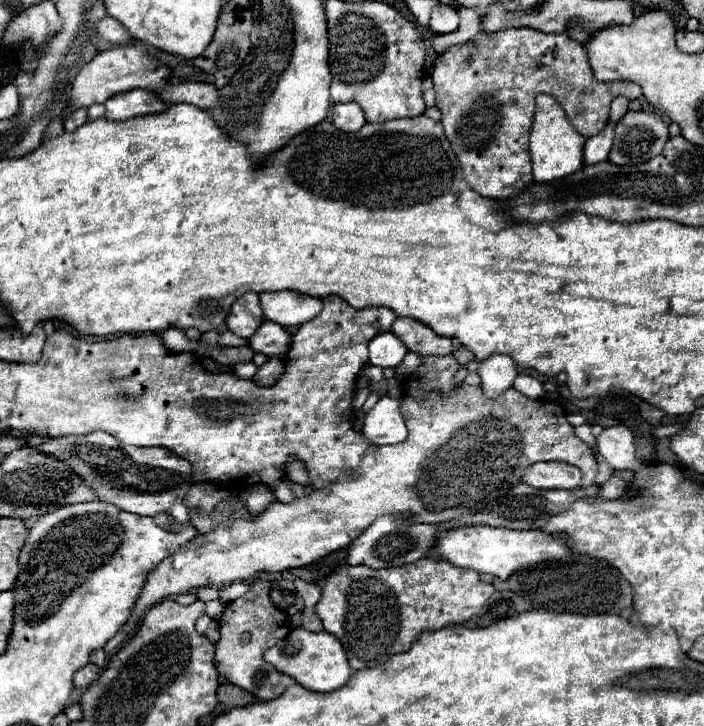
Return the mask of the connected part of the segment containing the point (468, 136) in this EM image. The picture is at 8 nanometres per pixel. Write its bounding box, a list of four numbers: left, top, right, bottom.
[432,27,642,199]

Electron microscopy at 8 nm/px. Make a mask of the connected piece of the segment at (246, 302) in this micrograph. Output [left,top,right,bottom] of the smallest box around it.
[226,291,264,337]

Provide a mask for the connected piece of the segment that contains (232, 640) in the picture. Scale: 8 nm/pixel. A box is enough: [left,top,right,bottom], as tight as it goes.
[214,581,294,701]

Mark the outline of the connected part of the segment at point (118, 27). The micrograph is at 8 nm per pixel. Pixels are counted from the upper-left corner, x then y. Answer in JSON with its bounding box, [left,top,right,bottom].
[96,17,130,45]

